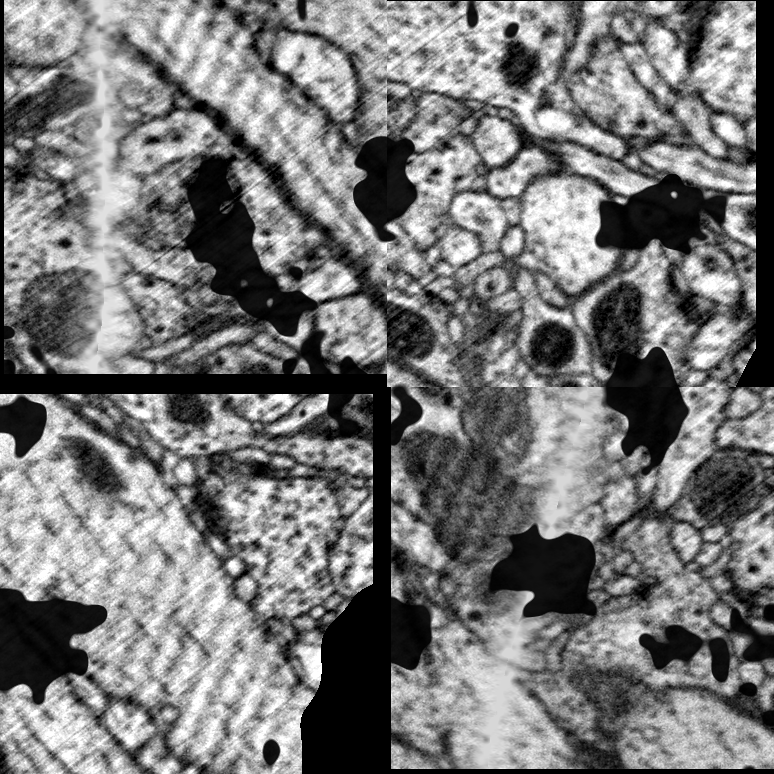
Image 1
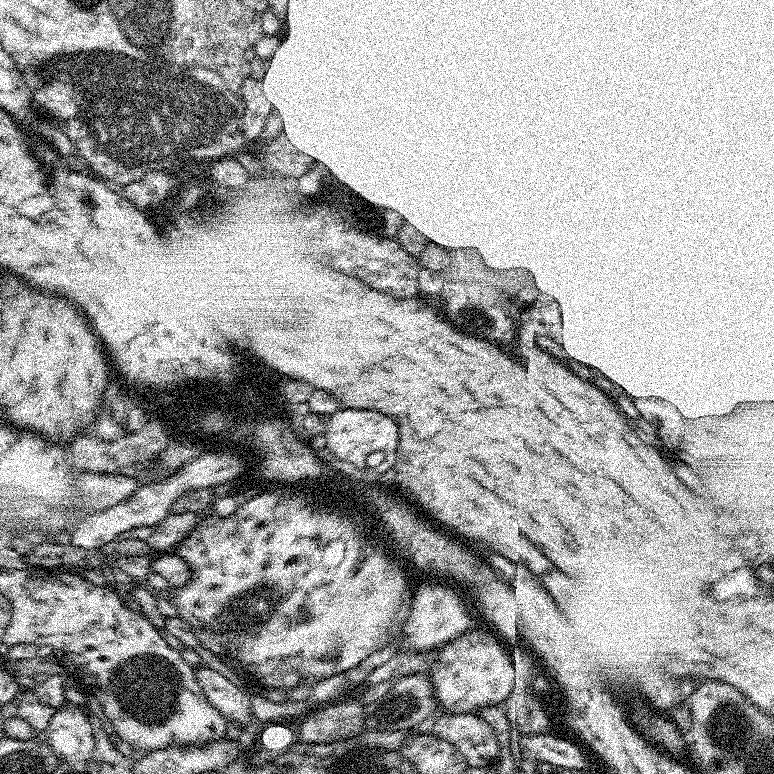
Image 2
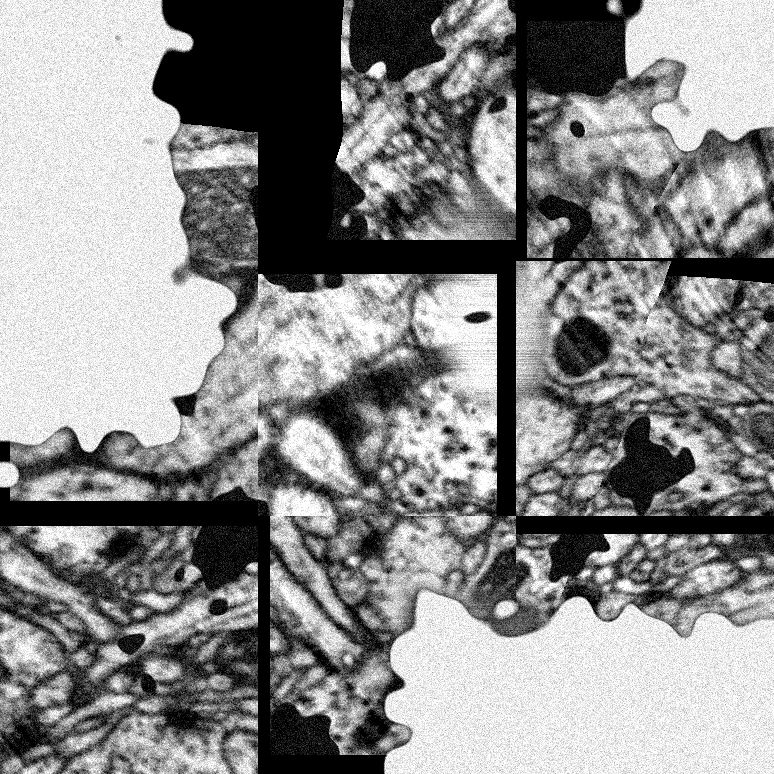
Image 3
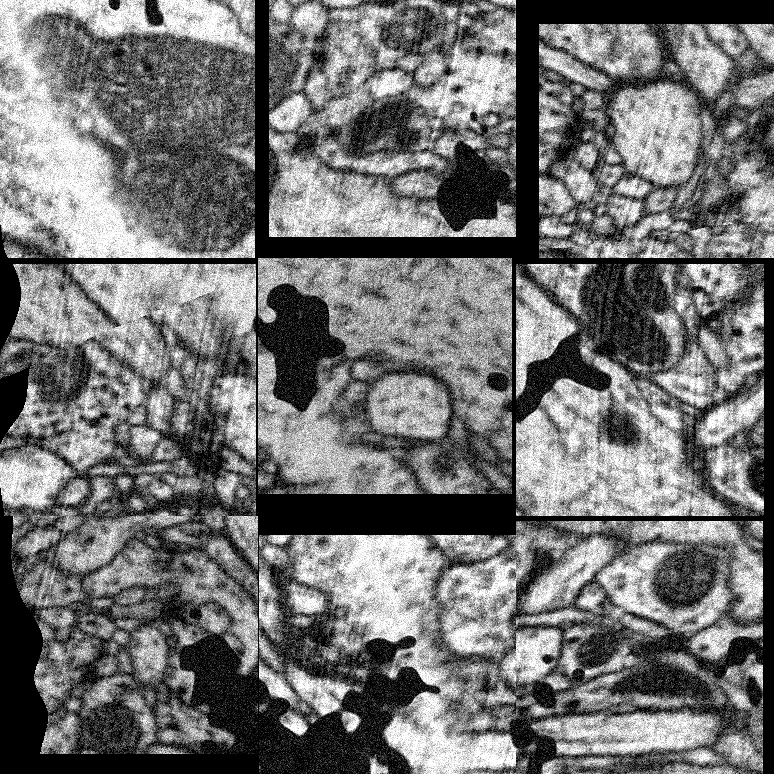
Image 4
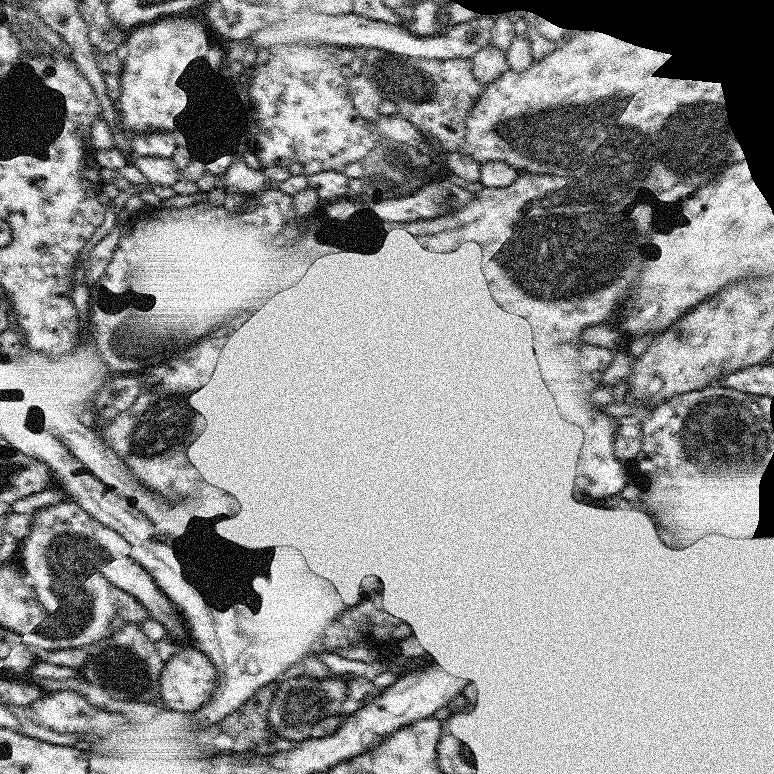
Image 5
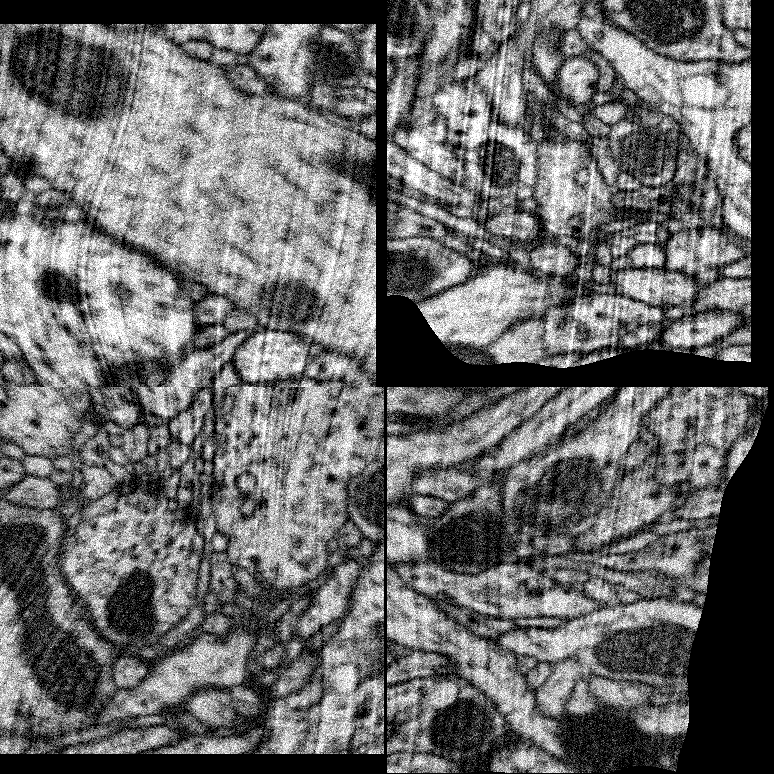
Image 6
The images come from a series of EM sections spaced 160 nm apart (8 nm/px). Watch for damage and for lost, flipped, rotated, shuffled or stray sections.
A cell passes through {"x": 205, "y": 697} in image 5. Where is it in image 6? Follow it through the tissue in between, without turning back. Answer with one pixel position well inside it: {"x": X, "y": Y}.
{"x": 394, "y": 537}

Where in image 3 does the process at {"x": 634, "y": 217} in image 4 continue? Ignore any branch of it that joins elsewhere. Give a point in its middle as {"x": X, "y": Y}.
{"x": 542, "y": 508}

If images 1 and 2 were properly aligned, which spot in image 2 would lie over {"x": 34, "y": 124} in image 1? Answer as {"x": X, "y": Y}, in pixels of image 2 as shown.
{"x": 64, "y": 532}

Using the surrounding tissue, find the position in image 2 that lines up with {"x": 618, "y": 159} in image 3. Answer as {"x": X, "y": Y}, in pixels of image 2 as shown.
{"x": 714, "y": 636}

